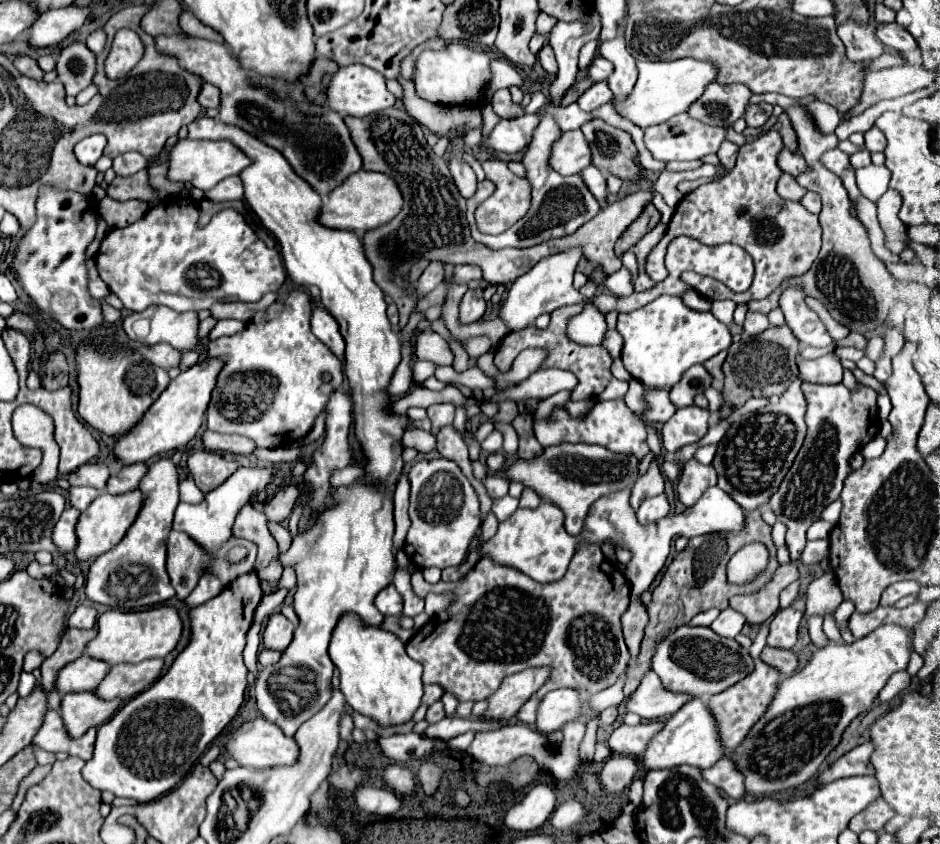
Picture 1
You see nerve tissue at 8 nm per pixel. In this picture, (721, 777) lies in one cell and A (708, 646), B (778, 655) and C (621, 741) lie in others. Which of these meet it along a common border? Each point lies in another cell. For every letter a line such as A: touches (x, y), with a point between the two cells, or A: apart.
A: apart
B: apart
C: apart

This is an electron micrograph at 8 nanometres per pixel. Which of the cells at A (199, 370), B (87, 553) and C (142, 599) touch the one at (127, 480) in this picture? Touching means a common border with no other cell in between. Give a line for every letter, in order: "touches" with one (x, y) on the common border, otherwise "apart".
A: touches (134, 463)
B: touches (120, 493)
C: touches (144, 475)

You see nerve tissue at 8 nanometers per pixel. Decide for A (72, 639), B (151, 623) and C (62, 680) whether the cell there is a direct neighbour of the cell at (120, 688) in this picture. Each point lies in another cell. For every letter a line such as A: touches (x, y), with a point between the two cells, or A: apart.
A: apart
B: touches (137, 663)
C: touches (102, 679)

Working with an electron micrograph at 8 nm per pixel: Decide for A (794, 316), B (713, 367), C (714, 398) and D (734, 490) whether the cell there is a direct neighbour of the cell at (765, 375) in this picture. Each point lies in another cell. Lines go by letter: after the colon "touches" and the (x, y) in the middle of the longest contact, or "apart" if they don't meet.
A: touches (793, 334)
B: touches (722, 369)
C: touches (723, 399)
D: touches (789, 386)

